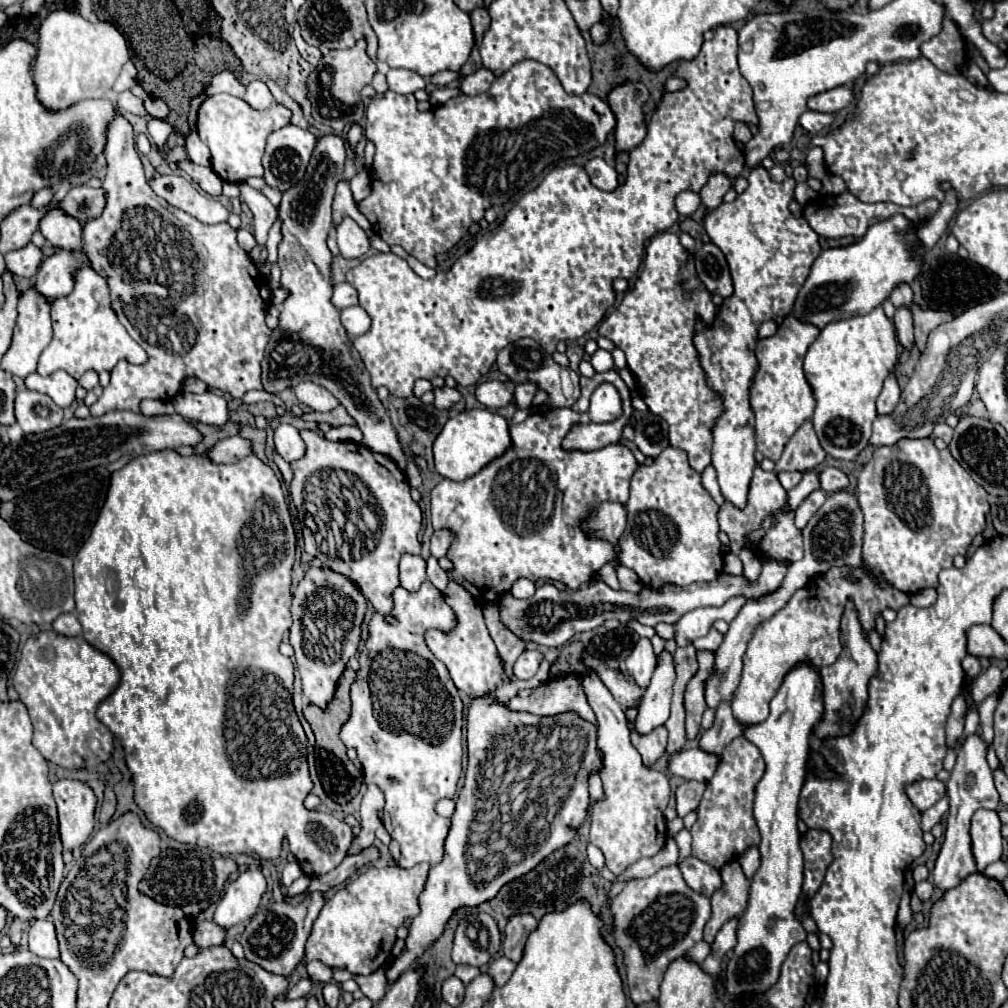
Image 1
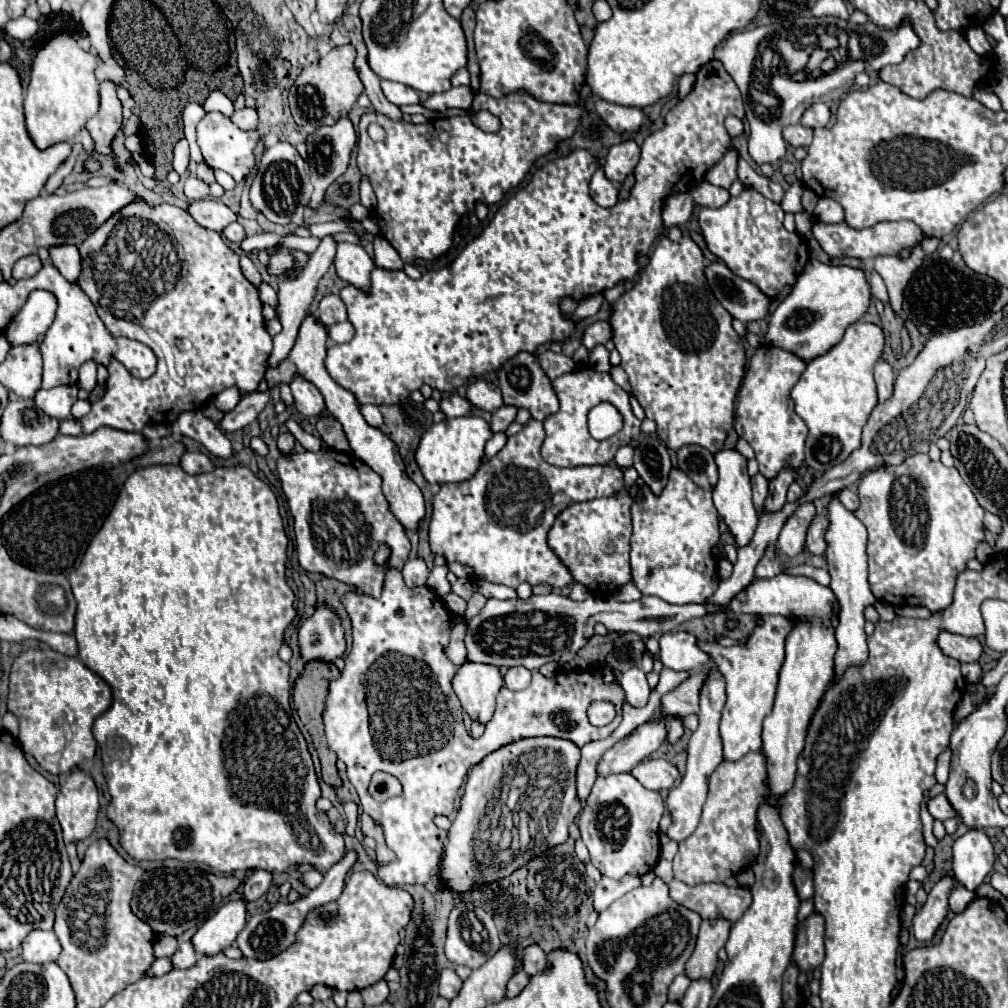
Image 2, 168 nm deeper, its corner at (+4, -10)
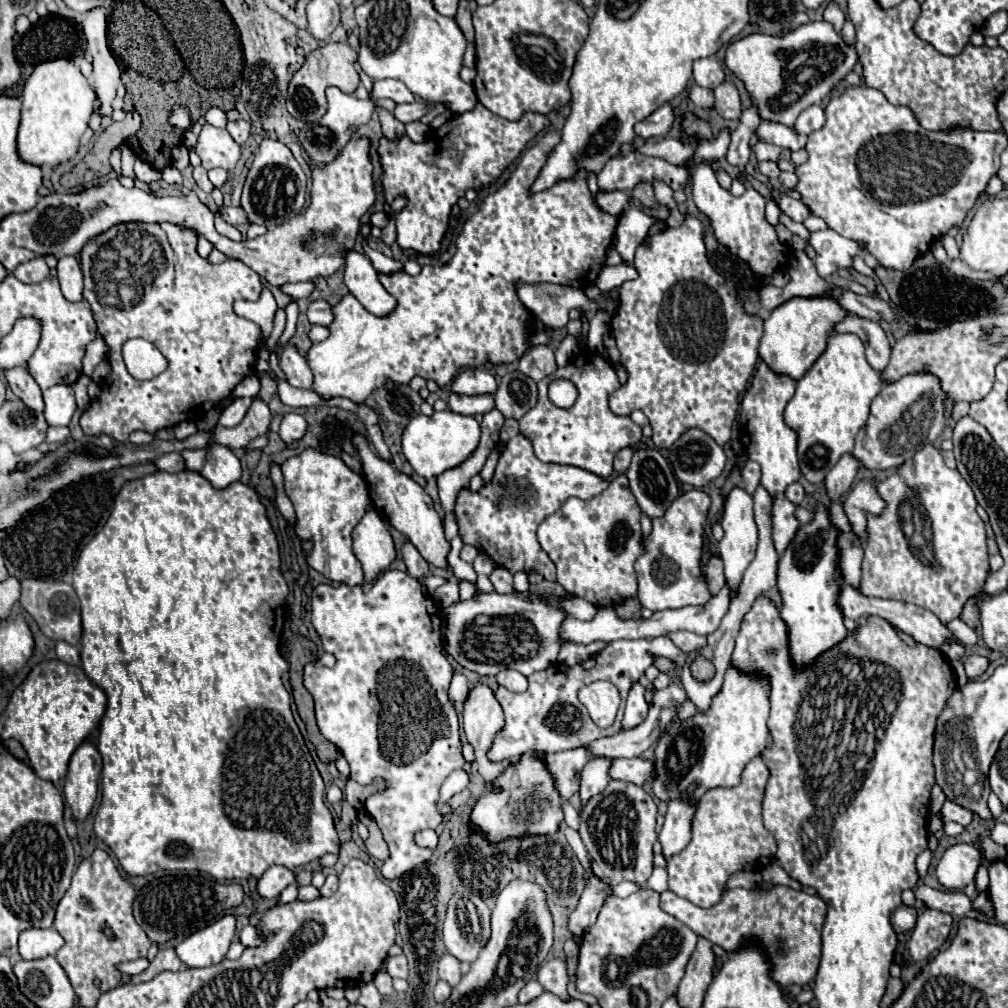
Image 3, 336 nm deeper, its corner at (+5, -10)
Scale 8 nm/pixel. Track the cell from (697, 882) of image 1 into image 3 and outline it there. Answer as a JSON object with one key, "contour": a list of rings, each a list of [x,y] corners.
{"contour":[[[788,886],[774,888],[734,888],[726,890],[718,904],[712,908],[700,908],[686,898],[676,896],[666,890],[660,896],[662,908],[690,926],[698,936],[708,938],[710,942],[722,946],[726,952],[738,950],[742,942],[756,938],[766,950],[774,964],[772,976],[780,986],[808,984],[820,964],[822,948],[822,926],[826,920],[826,904],[820,896],[810,896]]]}

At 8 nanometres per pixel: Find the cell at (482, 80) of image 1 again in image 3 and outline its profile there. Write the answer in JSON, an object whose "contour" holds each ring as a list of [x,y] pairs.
{"contour":[[[412,102],[412,104],[398,104],[394,110],[394,116],[400,122],[414,122],[420,120],[426,112],[430,112],[434,108],[434,104],[424,104],[424,102]]]}

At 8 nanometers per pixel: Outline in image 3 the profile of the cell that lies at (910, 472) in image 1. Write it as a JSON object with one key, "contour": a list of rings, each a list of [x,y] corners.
{"contour":[[[926,444],[914,458],[906,460],[900,470],[886,480],[876,482],[880,498],[886,502],[882,514],[868,514],[866,544],[862,562],[862,584],[860,590],[868,598],[888,598],[918,604],[934,612],[944,624],[958,618],[962,604],[978,594],[988,576],[988,550],[984,522],[976,512],[974,492],[958,470],[944,464],[942,454],[932,444]]]}

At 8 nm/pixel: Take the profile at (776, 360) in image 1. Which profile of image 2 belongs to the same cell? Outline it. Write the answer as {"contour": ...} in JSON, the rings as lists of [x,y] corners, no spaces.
{"contour":[[[761,346],[749,360],[749,368],[739,390],[735,430],[739,430],[739,438],[751,444],[759,462],[759,472],[769,480],[775,478],[787,466],[797,470],[803,464],[807,424],[803,424],[803,420],[795,414],[789,392],[797,384],[805,366],[807,364],[791,352],[785,352],[775,346]]]}

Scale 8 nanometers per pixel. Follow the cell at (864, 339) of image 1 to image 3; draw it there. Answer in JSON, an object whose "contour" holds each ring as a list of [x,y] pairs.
{"contour":[[[834,334],[822,356],[798,380],[796,394],[784,412],[786,424],[798,432],[800,470],[808,482],[822,482],[840,456],[852,452],[854,436],[866,424],[870,402],[880,390],[882,378],[870,368],[862,340],[854,334]]]}

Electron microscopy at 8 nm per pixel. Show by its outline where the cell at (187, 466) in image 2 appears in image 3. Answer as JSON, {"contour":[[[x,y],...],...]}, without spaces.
{"contour":[[[170,452],[170,454],[166,454],[166,456],[160,456],[160,458],[156,458],[154,460],[154,464],[156,464],[156,468],[158,470],[166,470],[166,472],[182,472],[184,468],[186,468],[186,464],[184,464],[184,458],[182,458],[182,454],[178,454],[178,452]]]}

